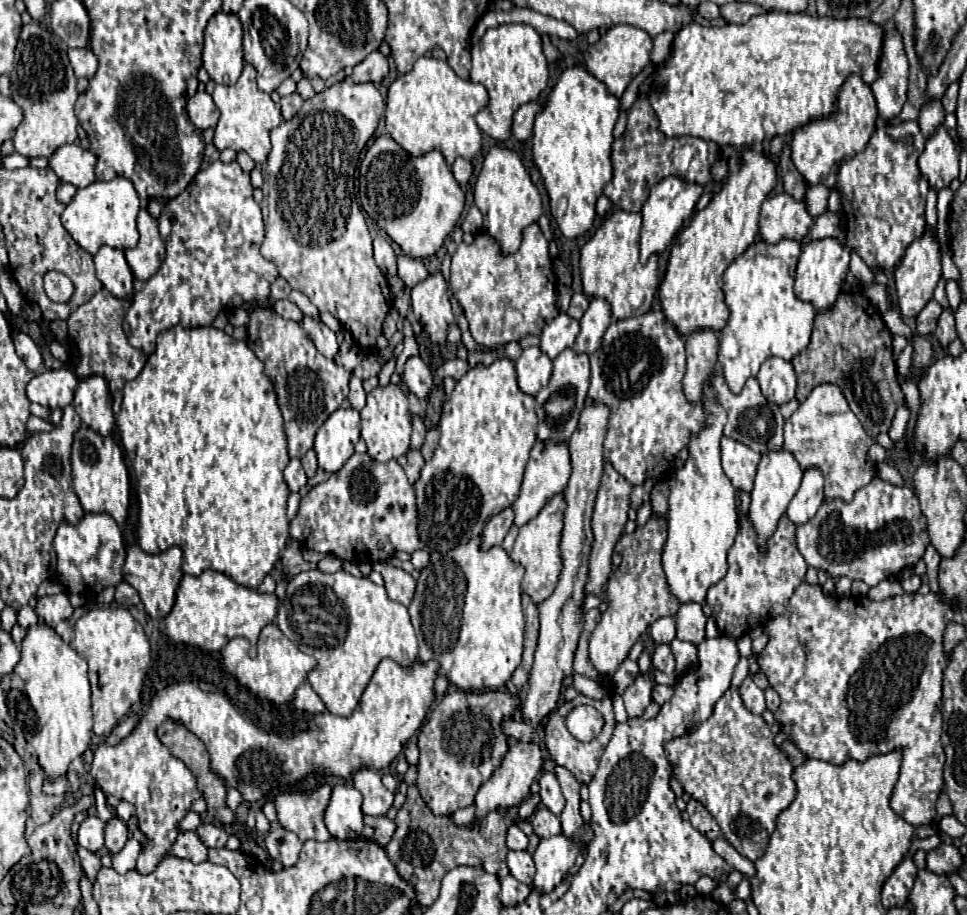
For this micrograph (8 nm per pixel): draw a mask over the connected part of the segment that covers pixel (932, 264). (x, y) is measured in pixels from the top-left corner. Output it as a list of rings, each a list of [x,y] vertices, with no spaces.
[[[926,230],[922,238],[914,240],[910,248],[906,250],[904,258],[894,270],[896,278],[896,294],[898,294],[898,308],[904,318],[916,318],[918,312],[930,302],[932,292],[940,280],[940,246],[932,234],[932,230]]]

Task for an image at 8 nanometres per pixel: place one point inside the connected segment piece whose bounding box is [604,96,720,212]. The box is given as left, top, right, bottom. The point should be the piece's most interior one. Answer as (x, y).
(644, 156)

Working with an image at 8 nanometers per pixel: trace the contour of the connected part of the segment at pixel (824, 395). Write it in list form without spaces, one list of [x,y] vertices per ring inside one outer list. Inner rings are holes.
[[[834,384],[816,386],[784,424],[784,450],[798,460],[802,470],[818,468],[822,472],[826,502],[834,498],[852,502],[856,490],[864,488],[874,478],[868,466],[868,448],[872,444],[874,440],[866,434],[840,388]]]

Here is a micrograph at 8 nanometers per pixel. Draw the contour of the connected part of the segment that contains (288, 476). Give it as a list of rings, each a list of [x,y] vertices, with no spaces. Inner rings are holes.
[[[290,460],[288,462],[288,466],[284,468],[284,480],[286,480],[286,484],[288,484],[288,490],[290,492],[298,492],[302,486],[306,486],[306,474],[304,474],[304,470],[302,470],[302,464],[300,464],[300,460]]]

